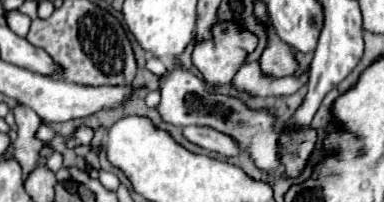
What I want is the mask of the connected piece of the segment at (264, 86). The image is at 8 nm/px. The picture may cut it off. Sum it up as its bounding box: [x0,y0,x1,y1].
[231,67,307,97]

